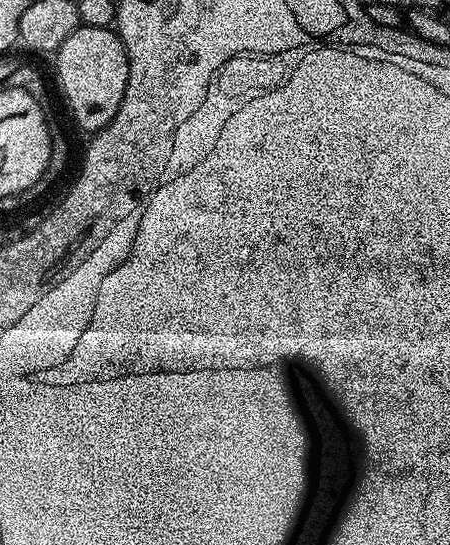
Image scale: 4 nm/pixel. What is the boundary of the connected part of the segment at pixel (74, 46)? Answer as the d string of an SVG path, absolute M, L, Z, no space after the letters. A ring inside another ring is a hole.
M79 25L63 41L55 53L57 59L57 83L61 86L61 95L73 114L73 119L88 133L96 133L119 113L119 105L127 89L129 76L129 58L121 37L116 30L107 27L86 27Z

